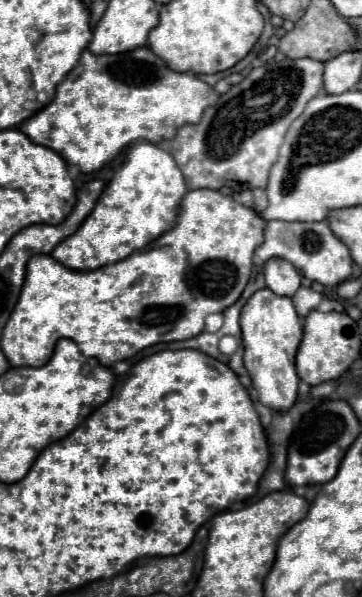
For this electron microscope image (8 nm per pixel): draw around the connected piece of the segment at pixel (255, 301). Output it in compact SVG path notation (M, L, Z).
M268 287L258 289L242 307L240 313L244 365L252 377L252 389L258 393L260 403L276 411L288 411L298 397L296 377L296 349L302 341L302 323L290 297L280 297Z

